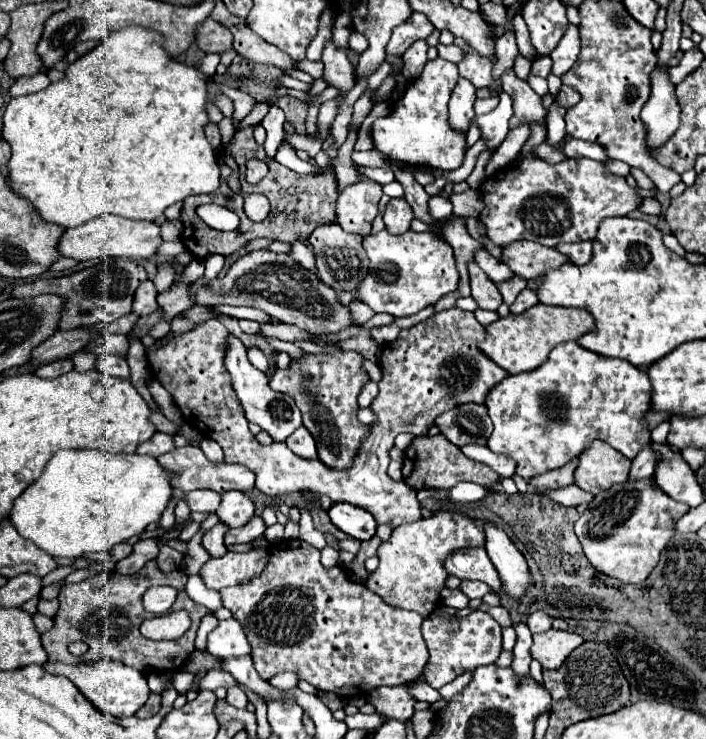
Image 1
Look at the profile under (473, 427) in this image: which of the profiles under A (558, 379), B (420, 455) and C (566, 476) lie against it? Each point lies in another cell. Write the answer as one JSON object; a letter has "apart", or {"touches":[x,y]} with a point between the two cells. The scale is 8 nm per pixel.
{"A":{"touches":[491,422]},"B":{"touches":[449,441]},"C":"apart"}

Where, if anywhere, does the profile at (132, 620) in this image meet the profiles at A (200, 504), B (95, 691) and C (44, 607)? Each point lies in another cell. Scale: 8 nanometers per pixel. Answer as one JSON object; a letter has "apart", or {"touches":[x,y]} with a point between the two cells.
{"A":"apart","B":{"touches":[97,661]},"C":{"touches":[57,607]}}

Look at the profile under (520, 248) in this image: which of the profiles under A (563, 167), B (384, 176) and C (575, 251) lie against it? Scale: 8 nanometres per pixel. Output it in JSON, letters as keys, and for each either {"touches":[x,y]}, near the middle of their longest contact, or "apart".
{"A":{"touches":[529,240]},"B":"apart","C":{"touches":[562,254]}}

